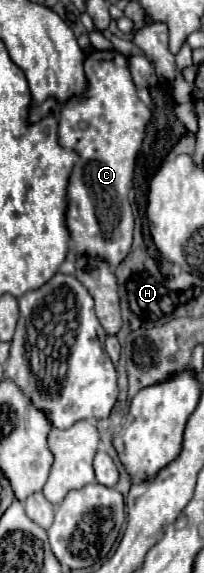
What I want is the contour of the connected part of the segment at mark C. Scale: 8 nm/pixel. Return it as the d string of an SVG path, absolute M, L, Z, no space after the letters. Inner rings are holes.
M117 50L103 52L103 74L85 74L87 88L81 94L67 98L59 112L59 142L63 148L75 150L79 154L79 162L75 164L69 178L69 210L67 210L67 226L71 238L75 240L75 250L79 254L101 256L113 266L117 266L129 252L133 240L133 210L129 204L129 190L133 186L133 168L135 158L141 148L145 136L145 124L151 118L151 110L143 104L135 92L129 62Z

